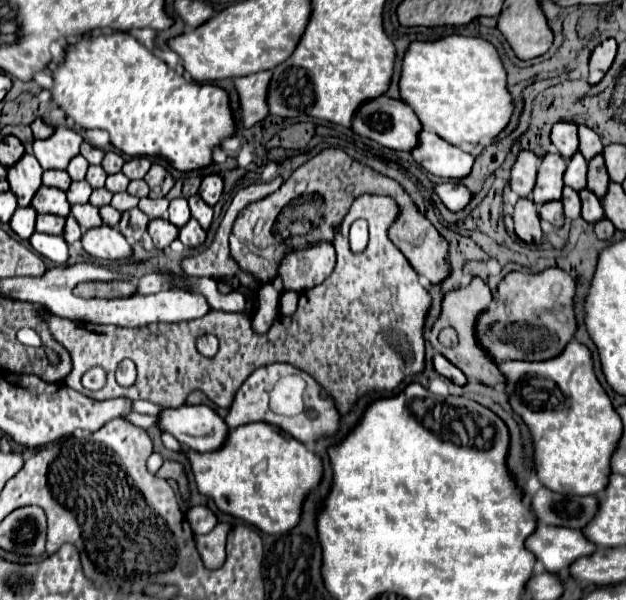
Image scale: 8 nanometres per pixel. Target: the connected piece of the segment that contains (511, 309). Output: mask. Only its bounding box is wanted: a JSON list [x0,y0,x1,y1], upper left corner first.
[475,267,575,361]

